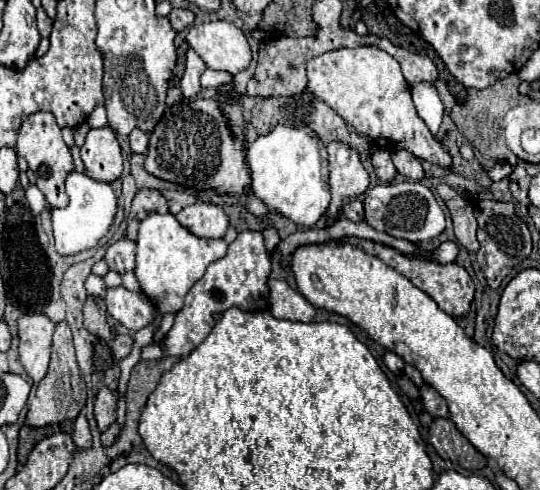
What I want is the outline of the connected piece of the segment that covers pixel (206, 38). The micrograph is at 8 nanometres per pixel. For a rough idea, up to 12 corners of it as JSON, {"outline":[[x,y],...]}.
{"outline":[[227,21],[191,27],[187,43],[209,69],[251,63],[245,33]]}

